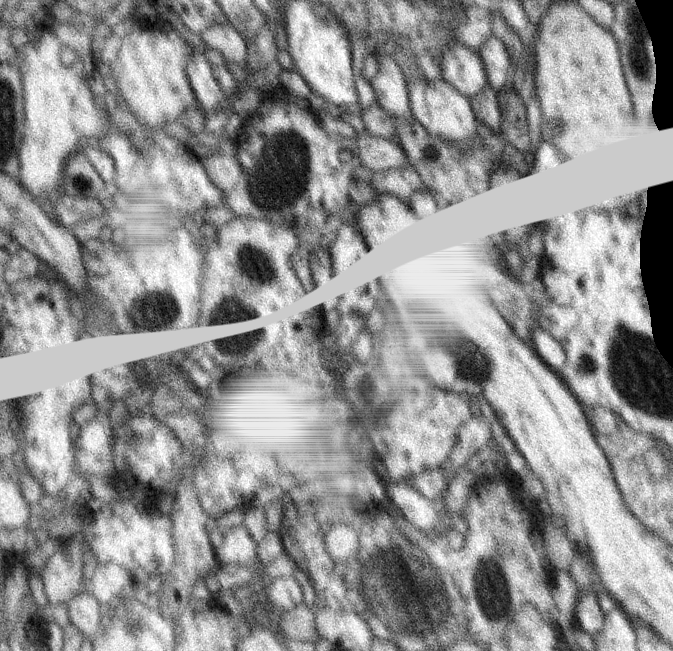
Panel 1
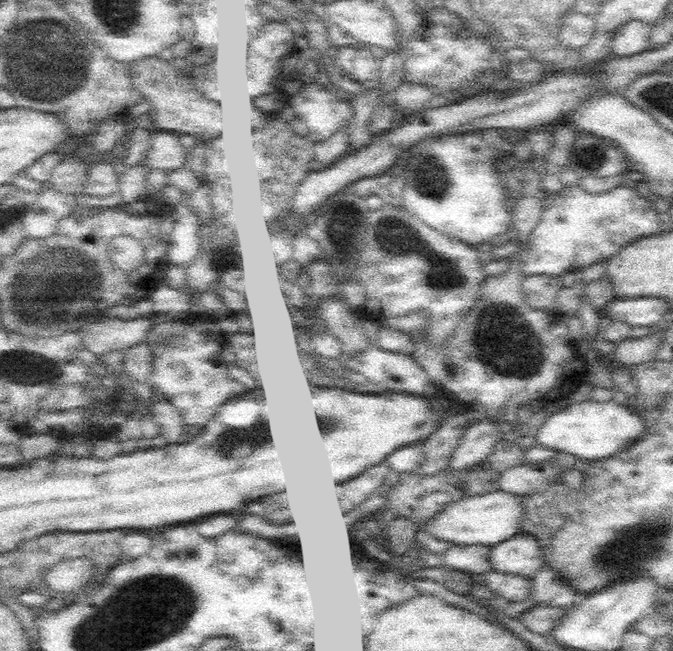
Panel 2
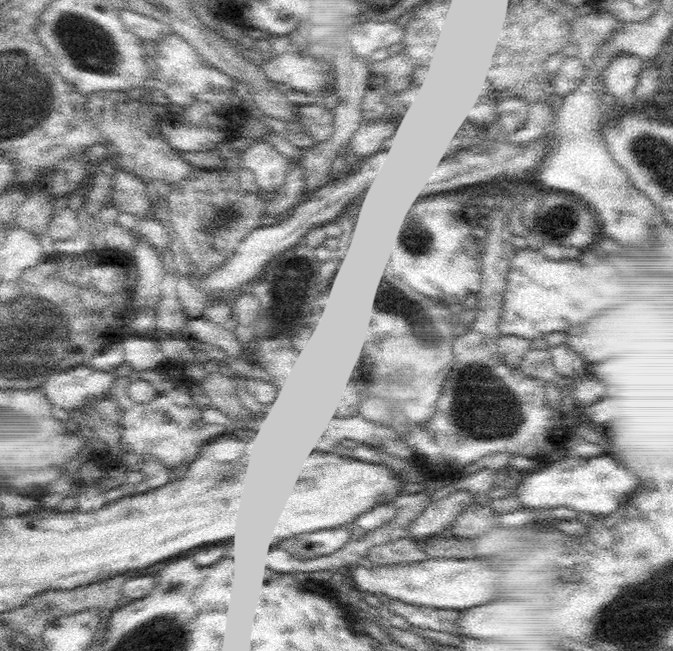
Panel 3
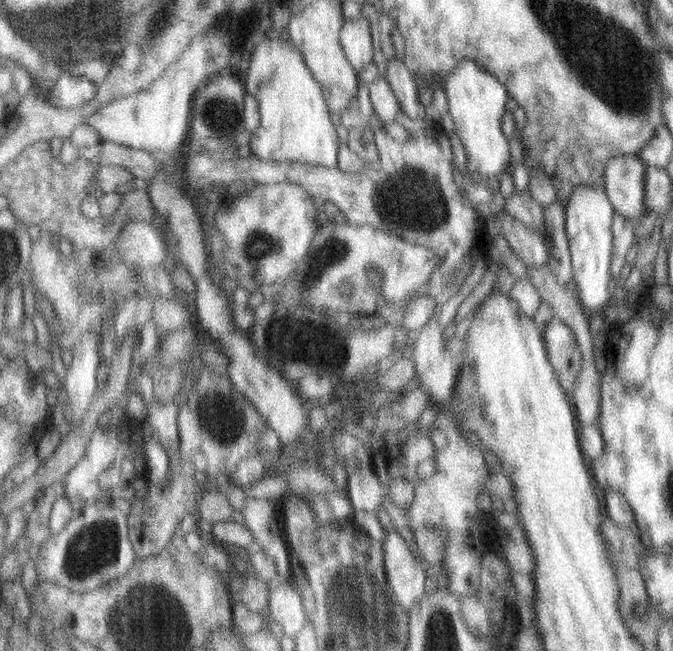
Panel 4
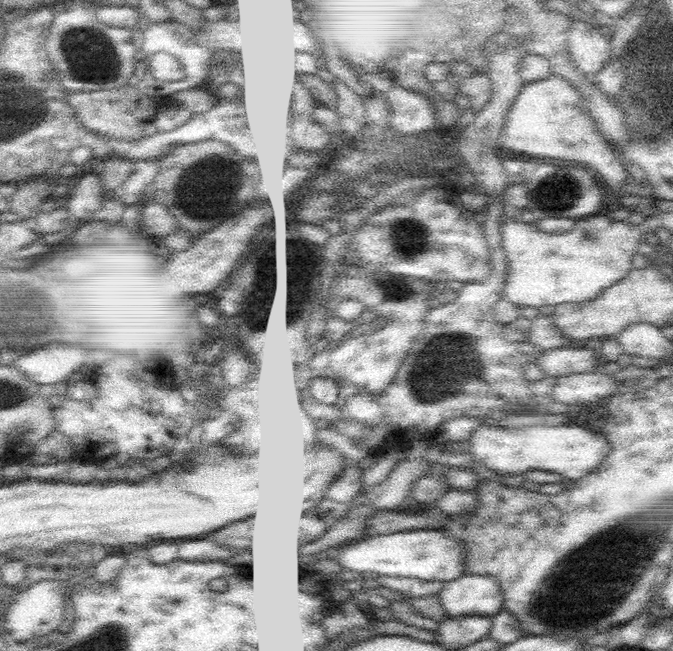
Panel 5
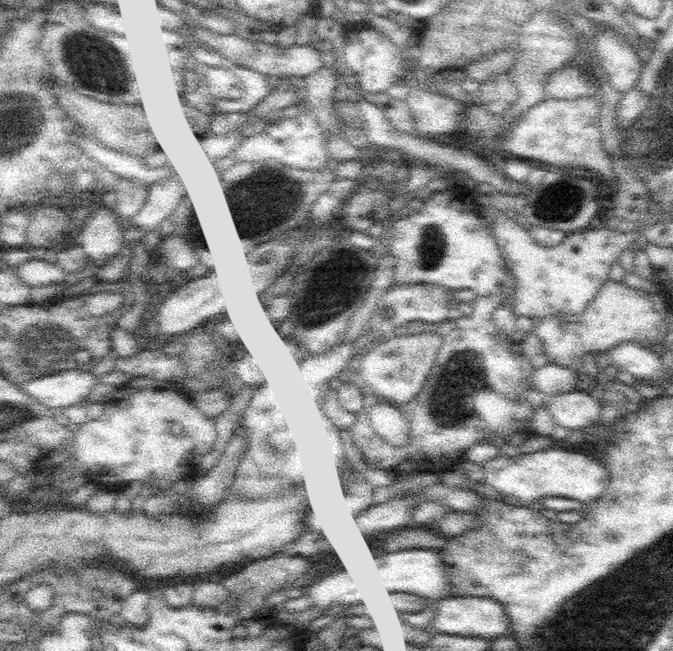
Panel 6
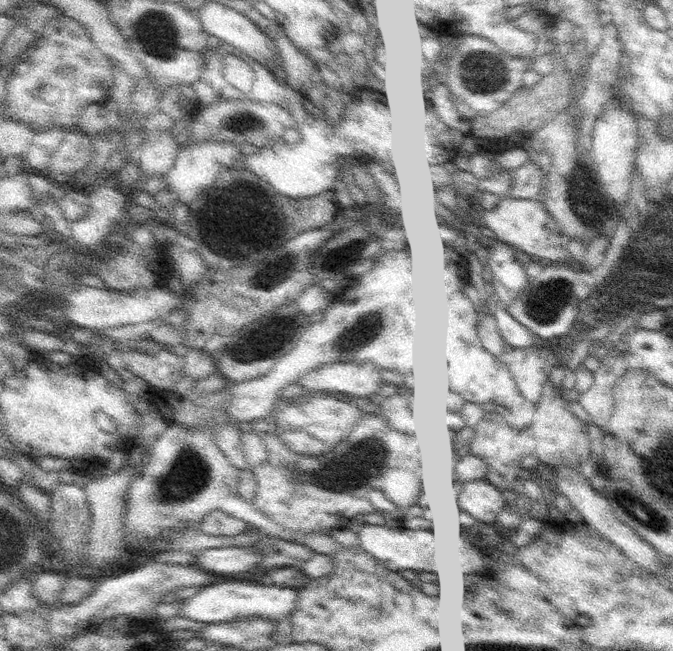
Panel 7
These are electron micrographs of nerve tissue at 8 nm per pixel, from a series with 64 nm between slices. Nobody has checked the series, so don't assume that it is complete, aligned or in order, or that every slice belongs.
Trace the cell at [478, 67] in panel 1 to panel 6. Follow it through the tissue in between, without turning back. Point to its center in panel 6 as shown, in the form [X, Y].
[459, 617]

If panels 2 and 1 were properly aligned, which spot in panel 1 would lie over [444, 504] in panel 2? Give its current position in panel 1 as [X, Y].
[453, 163]

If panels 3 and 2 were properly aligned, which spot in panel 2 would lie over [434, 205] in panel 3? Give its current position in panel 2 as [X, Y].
[451, 151]

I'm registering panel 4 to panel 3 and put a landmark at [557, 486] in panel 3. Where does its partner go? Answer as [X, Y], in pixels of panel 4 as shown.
[481, 130]

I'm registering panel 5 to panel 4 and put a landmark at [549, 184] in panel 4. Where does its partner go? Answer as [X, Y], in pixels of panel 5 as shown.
[476, 511]

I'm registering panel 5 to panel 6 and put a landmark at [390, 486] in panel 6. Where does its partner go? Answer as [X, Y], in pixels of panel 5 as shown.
[371, 469]

